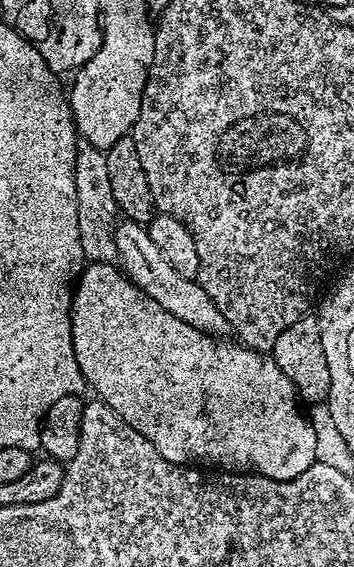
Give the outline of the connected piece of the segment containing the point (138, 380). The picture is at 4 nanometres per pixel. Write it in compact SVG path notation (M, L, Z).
M91 263L80 272L71 295L71 338L73 339L73 351L77 359L77 367L81 367L81 375L88 386L95 388L94 396L105 402L133 431L145 435L153 447L157 447L160 455L175 465L190 466L192 463L202 463L207 467L230 467L235 471L246 471L248 473L260 473L263 477L288 481L297 479L301 471L309 471L309 467L316 462L317 437L313 435L313 427L306 416L299 414L300 402L295 396L293 383L285 379L285 371L277 367L277 363L270 356L262 352L248 349L242 343L234 340L216 339L212 334L202 333L197 327L177 319L177 315L171 315L149 295L145 295L132 283L114 264Z

